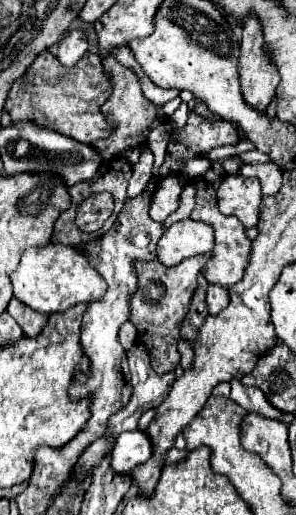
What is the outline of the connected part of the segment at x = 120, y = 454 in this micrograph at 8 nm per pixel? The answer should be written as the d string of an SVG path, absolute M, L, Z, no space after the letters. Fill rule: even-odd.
M144 431L122 433L116 439L116 445L110 455L110 471L114 473L130 473L136 465L148 461L152 455L152 443Z

